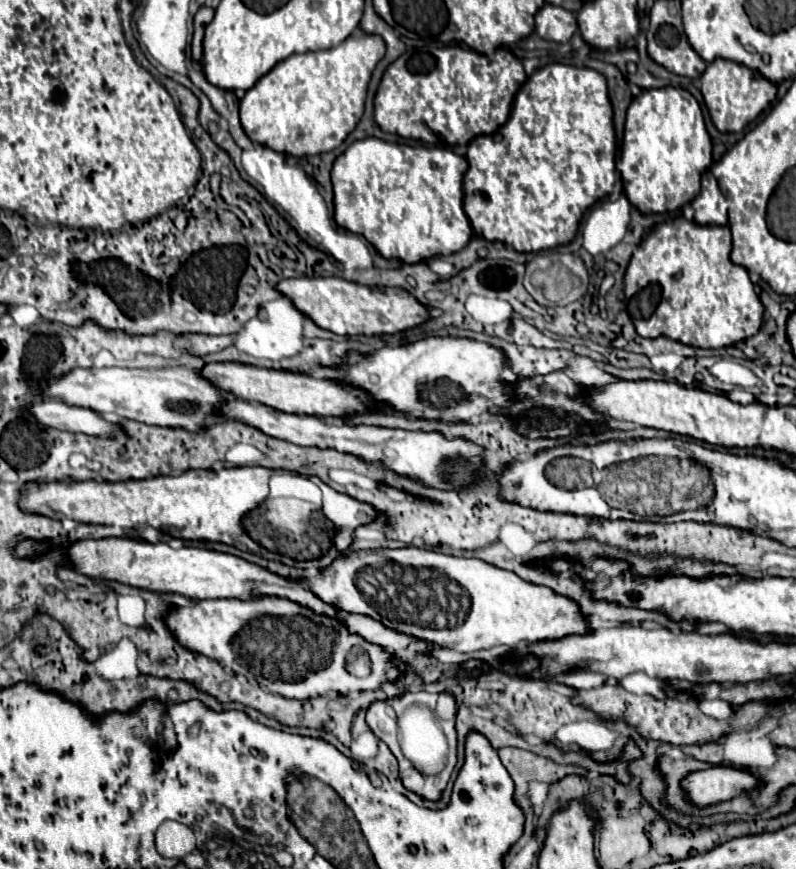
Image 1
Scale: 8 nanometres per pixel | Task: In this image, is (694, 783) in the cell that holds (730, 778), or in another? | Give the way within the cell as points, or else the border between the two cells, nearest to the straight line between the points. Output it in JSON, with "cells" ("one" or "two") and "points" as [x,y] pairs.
{"cells":"one","points":[[711,778]]}

